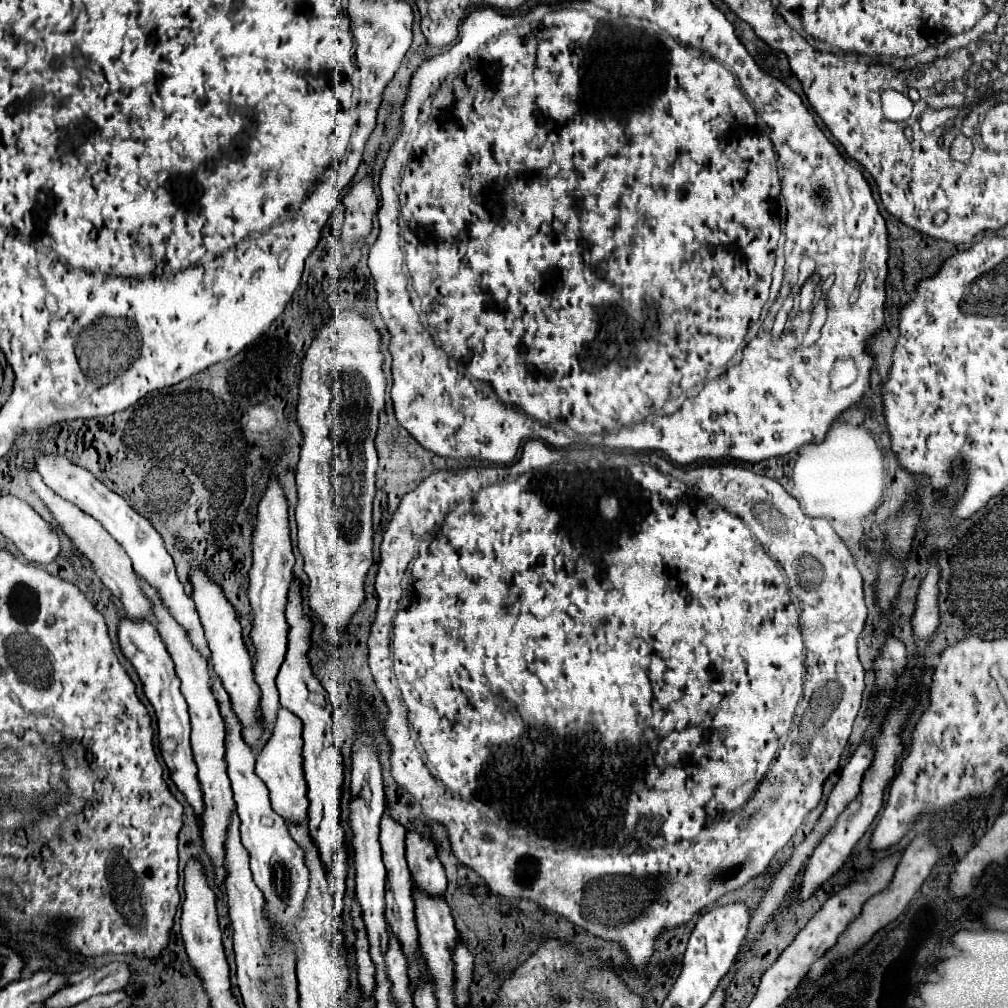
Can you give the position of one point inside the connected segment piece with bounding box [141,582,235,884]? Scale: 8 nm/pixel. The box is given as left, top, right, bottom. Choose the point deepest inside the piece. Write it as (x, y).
(208, 733)

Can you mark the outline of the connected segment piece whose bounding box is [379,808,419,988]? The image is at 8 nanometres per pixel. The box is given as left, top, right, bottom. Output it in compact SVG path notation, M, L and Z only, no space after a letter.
M385 808L383 812L383 820L379 824L379 842L381 842L381 852L383 852L383 864L387 870L387 878L385 878L385 902L387 902L387 910L385 910L385 918L391 924L393 934L399 938L403 952L407 956L409 962L409 976L411 976L411 988L413 984L417 984L417 970L413 964L413 954L419 948L419 934L415 928L415 916L413 916L413 898L411 898L411 872L407 868L407 860L405 860L405 834L407 830L391 816L389 808Z

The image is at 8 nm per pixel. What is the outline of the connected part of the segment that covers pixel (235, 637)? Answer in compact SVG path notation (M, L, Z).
M195 568L195 572L191 572L191 582L193 586L193 602L197 606L201 624L205 628L205 636L211 648L211 662L213 662L213 670L219 676L219 680L223 682L223 688L229 692L231 696L231 704L235 714L239 716L239 720L243 722L243 738L251 748L259 748L269 740L271 732L263 732L259 722L257 722L257 704L259 704L259 688L253 680L253 662L251 656L245 648L243 636L241 636L241 624L235 616L233 606L225 600L221 588L213 582L207 580L203 568Z

